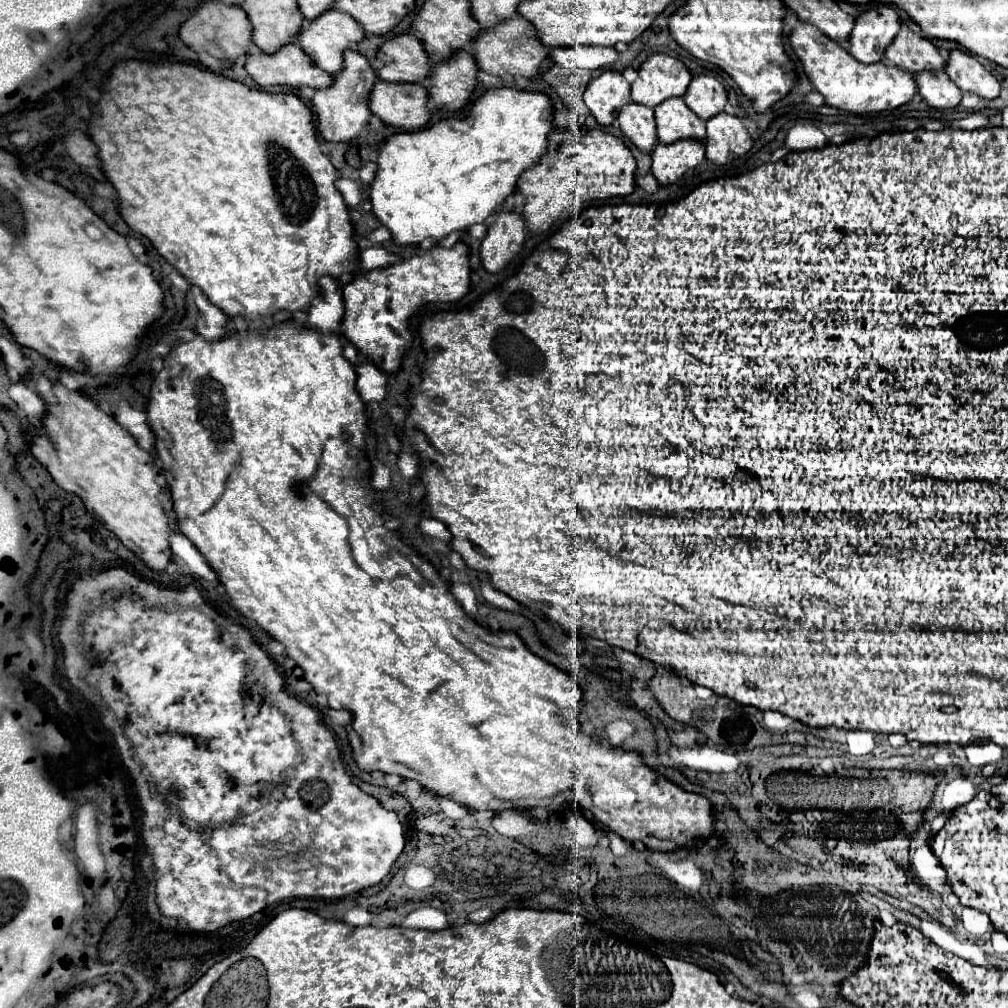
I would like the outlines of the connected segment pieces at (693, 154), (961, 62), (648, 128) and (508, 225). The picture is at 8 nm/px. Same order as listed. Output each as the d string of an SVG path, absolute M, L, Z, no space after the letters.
M675 141L671 145L657 145L653 151L653 175L661 185L681 181L705 157L701 141Z
M961 49L951 51L945 73L951 77L951 81L955 81L955 85L963 93L975 93L983 99L999 97L1001 85L995 75L987 71L973 55L967 55Z
M627 103L619 111L619 127L621 133L643 153L651 153L653 147L657 145L657 127L655 127L655 117L649 107L637 105L637 103Z
M501 211L501 213L495 215L495 223L489 227L487 237L481 243L481 261L483 261L483 267L489 273L501 273L521 253L523 243L525 243L523 227L525 227L525 223L523 223L519 213L505 213L505 211Z

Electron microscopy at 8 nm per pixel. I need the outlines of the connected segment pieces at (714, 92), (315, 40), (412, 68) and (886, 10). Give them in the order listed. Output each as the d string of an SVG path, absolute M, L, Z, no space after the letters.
M697 75L697 77L693 77L693 81L687 89L687 95L683 99L695 115L699 115L703 121L707 121L725 109L727 91L723 89L723 85L717 79L709 77L709 75Z
M329 9L321 17L317 17L313 21L305 21L303 31L297 37L297 45L303 47L303 51L307 55L311 55L315 65L319 65L327 73L337 75L341 71L341 67L343 67L345 51L353 49L363 39L365 39L365 31L363 31L363 27L355 19L351 19L351 15L335 11L335 9Z
M413 33L397 35L387 41L379 51L379 59L385 61L385 65L377 71L383 81L421 83L431 73L429 57L423 53L423 43Z
M875 5L857 17L849 37L849 51L857 61L879 63L899 29L901 19L897 11L889 5Z

